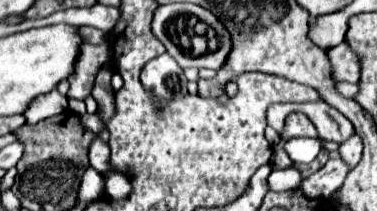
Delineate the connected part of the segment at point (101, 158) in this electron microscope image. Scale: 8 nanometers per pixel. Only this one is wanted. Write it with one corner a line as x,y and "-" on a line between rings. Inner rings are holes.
99,137
89,147
89,161
91,167
97,169
99,173
103,173
103,169
109,167
109,145
103,143

